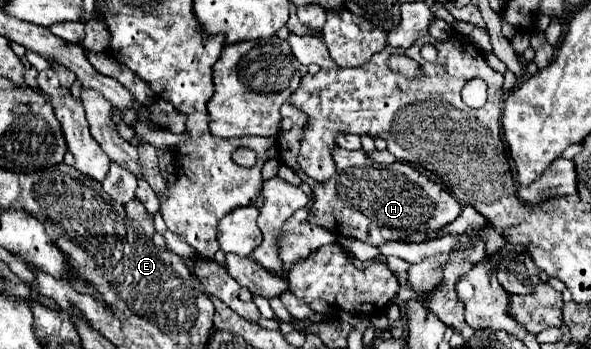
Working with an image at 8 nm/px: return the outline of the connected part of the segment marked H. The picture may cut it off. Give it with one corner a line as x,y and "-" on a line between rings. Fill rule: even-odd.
289,101
281,107
281,115
291,117
293,129
287,133
279,131
279,157
285,165
295,169
305,183
309,183
317,199
309,209
309,225
325,227
325,215
331,213
335,219
333,231
337,235
355,237
377,247
387,241
399,241
411,233
437,233
441,227
459,217
461,205
443,189
441,183
429,179
423,171
403,161
395,161
391,165
375,163
365,155
365,151
345,151
335,147
335,175
325,183
309,179
297,163
299,141
303,137
303,127
307,125
307,115

